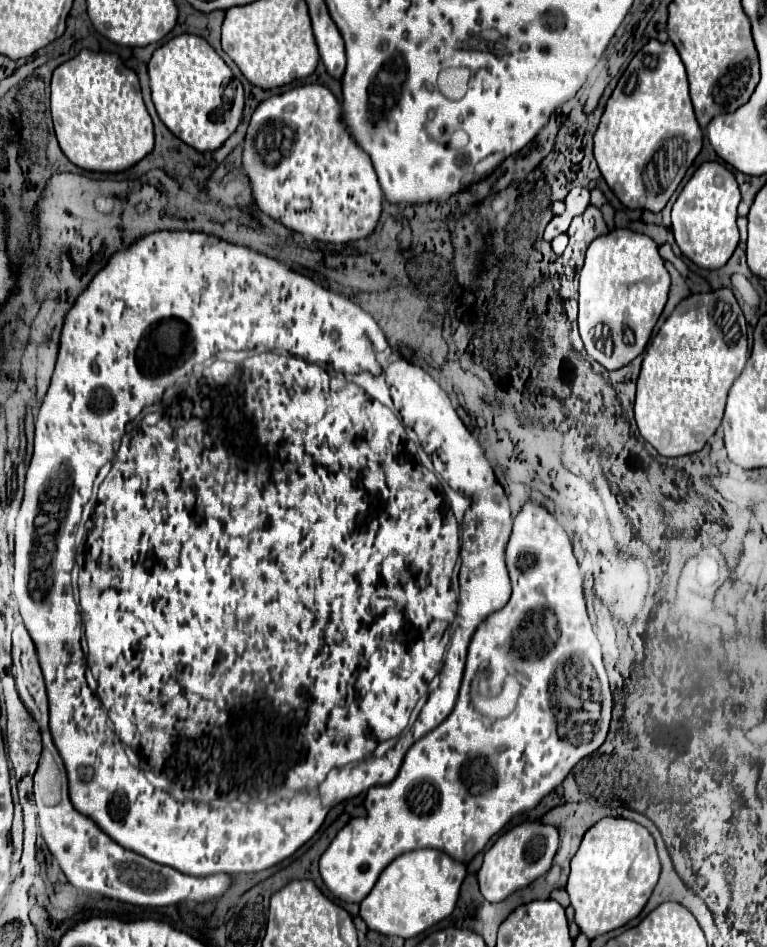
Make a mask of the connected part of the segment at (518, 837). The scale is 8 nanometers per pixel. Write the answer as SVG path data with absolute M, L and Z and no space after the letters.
M540 822L518 824L506 834L502 834L494 846L484 854L484 864L478 870L480 892L488 902L502 902L520 888L526 888L536 878L546 874L552 866L552 858L558 848L558 830L554 826L544 826Z

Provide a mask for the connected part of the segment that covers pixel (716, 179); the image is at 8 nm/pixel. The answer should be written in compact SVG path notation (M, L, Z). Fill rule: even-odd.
M704 162L680 192L676 204L672 206L672 232L682 254L690 258L696 266L706 270L718 270L734 254L738 246L738 202L738 182L734 174L718 162Z

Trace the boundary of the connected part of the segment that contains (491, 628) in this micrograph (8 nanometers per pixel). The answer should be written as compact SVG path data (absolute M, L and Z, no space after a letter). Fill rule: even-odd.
M534 502L522 504L514 518L512 536L506 548L506 566L512 580L512 596L502 610L490 614L474 632L468 646L468 662L464 670L466 678L452 714L406 752L402 768L390 784L368 790L364 800L368 816L352 818L320 856L320 876L326 888L342 902L360 904L376 884L380 872L404 852L434 848L462 864L468 864L478 852L482 852L488 840L512 820L512 816L536 808L544 796L566 780L570 770L582 758L594 754L606 740L610 726L610 714L606 712L602 712L598 730L592 732L592 738L586 744L574 746L568 740L562 740L556 730L548 686L558 664L564 664L572 656L586 656L592 662L596 676L606 676L606 670L602 666L598 638L586 614L582 574L576 556L572 554L570 538L544 506ZM476 668L506 668L506 672L512 672L520 682L522 692L516 710L508 718L484 718L470 704L468 672L476 672Z

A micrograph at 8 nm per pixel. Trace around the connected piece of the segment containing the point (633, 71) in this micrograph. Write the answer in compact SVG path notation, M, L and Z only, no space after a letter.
M650 40L640 52L636 52L622 74L594 134L594 158L598 168L624 206L660 212L670 200L672 192L646 196L642 178L646 164L668 138L682 138L686 142L688 150L680 158L696 158L702 148L702 130L692 110L687 73L678 50L670 40Z

